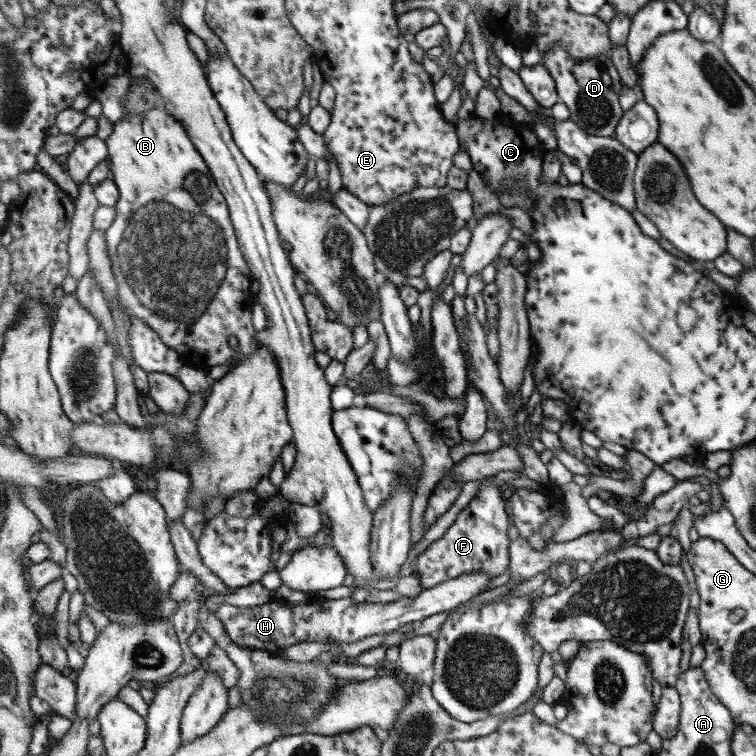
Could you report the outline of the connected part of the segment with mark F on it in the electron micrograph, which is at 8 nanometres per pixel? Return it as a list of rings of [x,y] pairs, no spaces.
[[[484,483],[443,536],[430,545],[422,546],[417,559],[422,588],[435,588],[442,582],[459,578],[474,570],[486,572],[490,576],[503,576],[509,568],[511,524],[511,516],[507,512],[501,490],[494,483]]]

